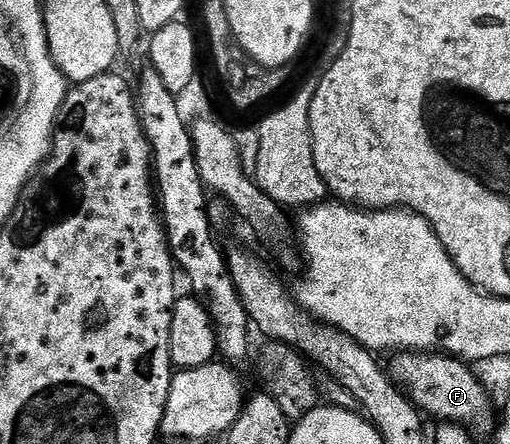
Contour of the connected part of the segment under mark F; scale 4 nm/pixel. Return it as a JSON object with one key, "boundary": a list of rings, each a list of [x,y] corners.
{"boundary":[[[402,351],[394,359],[388,365],[389,372],[423,414],[431,413],[438,417],[439,422],[454,422],[460,426],[473,427],[489,411],[491,398],[467,362],[438,351]]]}

